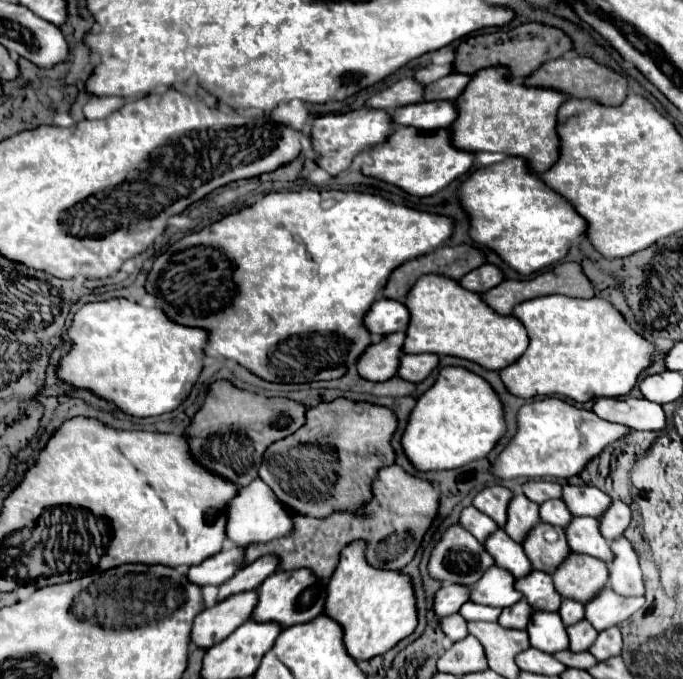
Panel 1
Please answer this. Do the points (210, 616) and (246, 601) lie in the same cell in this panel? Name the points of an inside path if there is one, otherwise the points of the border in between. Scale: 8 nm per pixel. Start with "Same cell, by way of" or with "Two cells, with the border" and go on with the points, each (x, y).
Same cell, by way of (213, 614)

